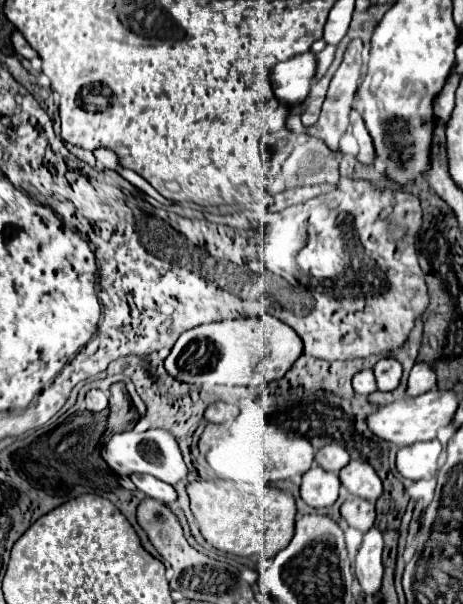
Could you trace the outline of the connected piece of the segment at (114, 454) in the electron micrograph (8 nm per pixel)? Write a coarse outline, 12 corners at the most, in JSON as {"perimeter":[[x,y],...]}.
{"perimeter":[[167,430],[113,434],[101,452],[119,476],[187,476]]}

